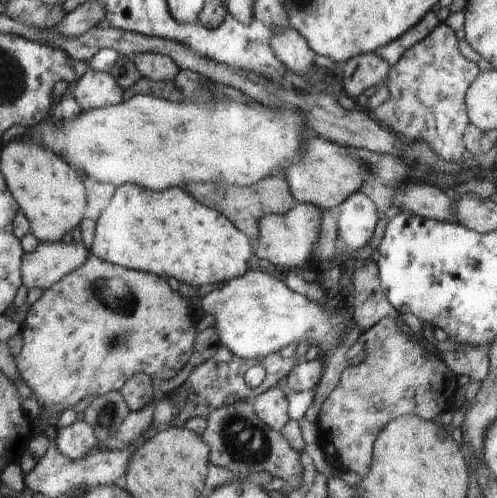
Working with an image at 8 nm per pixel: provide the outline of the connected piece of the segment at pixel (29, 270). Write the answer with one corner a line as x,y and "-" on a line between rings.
39,242
34,252
25,255
22,279
28,289
48,289
66,274
82,267
89,256
89,250
83,242

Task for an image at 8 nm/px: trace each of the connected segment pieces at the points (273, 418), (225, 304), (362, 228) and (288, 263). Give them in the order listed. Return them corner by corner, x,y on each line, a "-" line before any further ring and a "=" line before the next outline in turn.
270,388
262,394
258,394
252,401
254,412
268,427
281,432
288,418
288,400
286,394
280,388
=
258,268
212,290
204,296
202,303
206,313
214,318
213,328
221,345
242,359
269,357
280,353
289,344
299,346
298,340
307,340
309,344
306,345
316,347
323,355
334,348
332,344
336,340
340,342
341,332
346,326
342,312
326,312
322,308
324,304
293,292
284,282
260,272
=
358,191
352,197
346,198
343,205
340,206
340,216
338,216
337,228
338,237
342,238
346,250
342,253
349,253
354,257
363,257
367,253
366,244
372,240
378,223
378,211
374,202
=
302,202
286,214
266,215
260,224
261,232
255,244
254,254
260,259
268,259
274,266
283,266
298,271
308,258
312,257
314,246
320,240
323,208

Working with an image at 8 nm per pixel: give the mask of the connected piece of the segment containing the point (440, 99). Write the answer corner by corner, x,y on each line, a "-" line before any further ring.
444,22
429,37
406,49
404,57
391,67
388,100
374,109
374,116
390,130
411,142
426,142
442,160
460,162
466,158
464,133
469,126
464,94
478,77
478,66
458,52
454,30

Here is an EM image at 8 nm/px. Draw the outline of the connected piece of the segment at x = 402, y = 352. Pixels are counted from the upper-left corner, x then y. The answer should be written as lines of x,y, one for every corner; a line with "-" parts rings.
398,313
384,316
372,329
364,331
347,353
348,366
342,369
342,374
336,388
324,400
318,418
318,428
322,433
324,453
330,464
343,472
356,472
361,477
370,472
370,464
374,461
374,442
376,436
386,427
388,422
394,422
402,416
414,415
421,419
433,419
452,406
454,390
456,390
456,376
445,362
436,356
428,354
418,342
406,338
398,326
404,321

